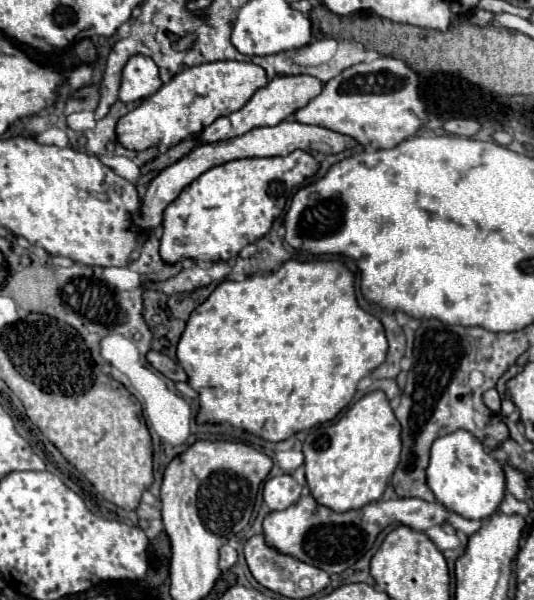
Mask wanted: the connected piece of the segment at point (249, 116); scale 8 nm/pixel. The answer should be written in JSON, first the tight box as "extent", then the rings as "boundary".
{"extent":[197,75,323,145],"boundary":[[[289,75],[289,77],[277,77],[273,81],[267,83],[267,87],[261,87],[245,107],[241,107],[239,111],[233,111],[225,117],[215,119],[211,125],[207,125],[201,135],[197,135],[197,143],[205,145],[205,143],[217,143],[217,141],[225,141],[225,139],[233,139],[239,137],[255,127],[273,127],[279,125],[281,121],[285,121],[287,117],[293,115],[293,111],[305,107],[305,103],[309,103],[309,99],[313,99],[313,95],[321,93],[323,83],[311,75]]]}

